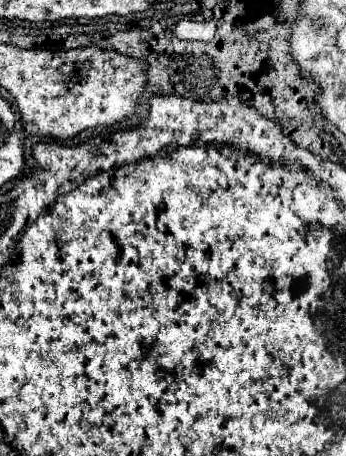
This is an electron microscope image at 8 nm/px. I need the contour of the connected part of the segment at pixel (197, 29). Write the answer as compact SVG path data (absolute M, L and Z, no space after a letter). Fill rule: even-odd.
M182 20L178 22L172 32L180 40L200 40L200 42L210 42L218 30L218 24L214 20L208 22L192 22L192 20Z

